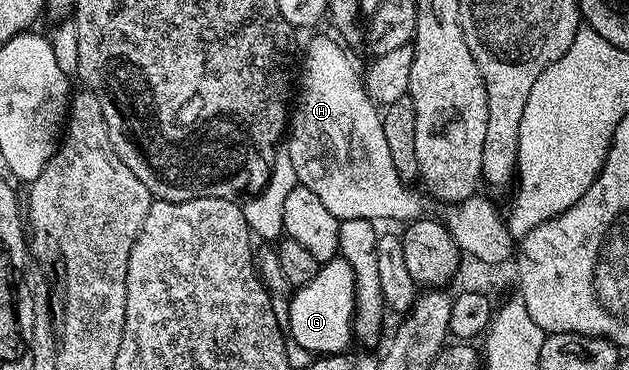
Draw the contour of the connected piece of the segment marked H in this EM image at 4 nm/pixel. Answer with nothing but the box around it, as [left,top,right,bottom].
[285,38,424,221]

